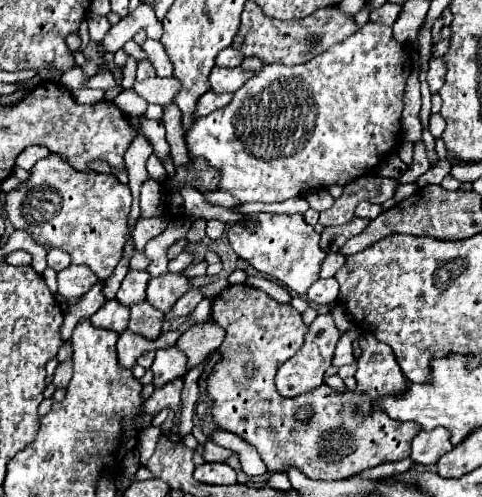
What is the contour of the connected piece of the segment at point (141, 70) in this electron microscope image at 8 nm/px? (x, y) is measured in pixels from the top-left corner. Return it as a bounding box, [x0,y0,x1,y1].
[136,61,155,81]

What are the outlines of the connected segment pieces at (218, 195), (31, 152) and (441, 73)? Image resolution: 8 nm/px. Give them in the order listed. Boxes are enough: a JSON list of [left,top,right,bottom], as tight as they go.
[[203,191,241,207],[17,145,49,171],[427,57,447,93]]

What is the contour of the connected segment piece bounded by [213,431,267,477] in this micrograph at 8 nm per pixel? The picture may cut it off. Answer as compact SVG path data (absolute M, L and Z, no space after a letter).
M215 431L213 433L213 441L219 443L221 447L225 447L225 449L231 449L239 457L239 463L241 463L241 469L243 469L245 475L263 477L267 473L267 467L261 461L261 457L255 451L255 447L245 443L239 435L227 433L227 431Z

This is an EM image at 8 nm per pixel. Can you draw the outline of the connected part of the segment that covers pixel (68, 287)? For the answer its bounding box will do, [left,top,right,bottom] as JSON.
[57,265,99,299]

